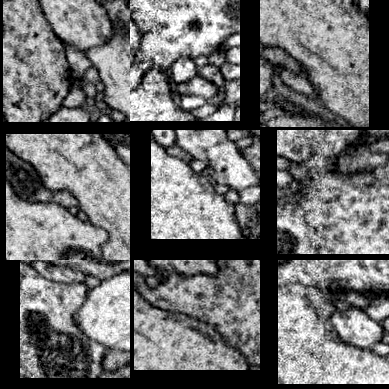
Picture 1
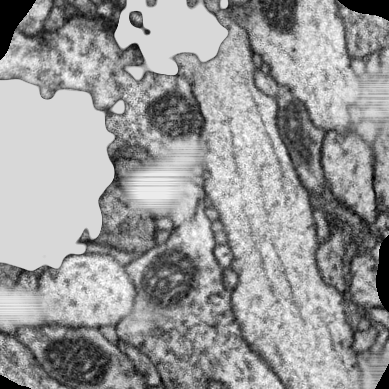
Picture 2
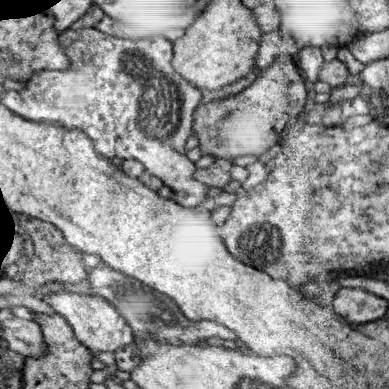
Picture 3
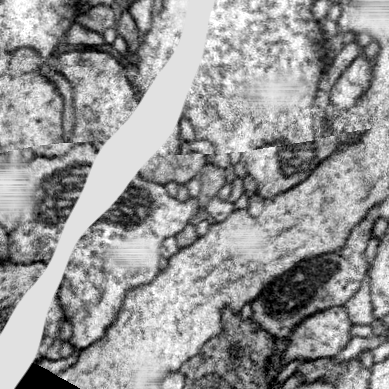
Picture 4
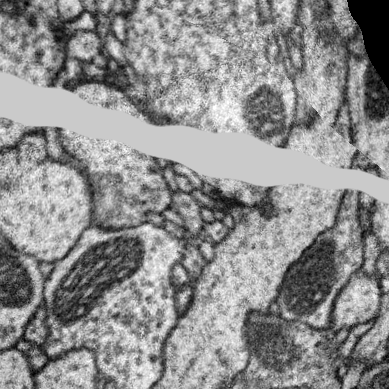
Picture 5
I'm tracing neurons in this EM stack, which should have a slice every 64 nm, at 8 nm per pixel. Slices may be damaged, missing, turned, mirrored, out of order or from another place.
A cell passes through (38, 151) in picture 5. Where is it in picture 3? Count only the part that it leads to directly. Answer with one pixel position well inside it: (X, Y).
(268, 16)

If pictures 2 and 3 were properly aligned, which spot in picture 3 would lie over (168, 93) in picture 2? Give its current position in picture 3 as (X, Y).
(280, 255)

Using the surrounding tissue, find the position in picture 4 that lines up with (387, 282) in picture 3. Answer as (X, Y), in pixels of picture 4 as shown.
(341, 49)

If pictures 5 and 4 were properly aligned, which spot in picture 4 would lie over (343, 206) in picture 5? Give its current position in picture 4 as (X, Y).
(356, 240)

